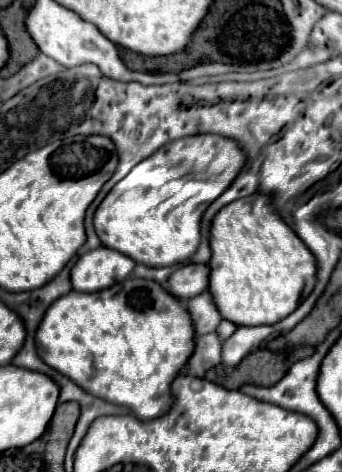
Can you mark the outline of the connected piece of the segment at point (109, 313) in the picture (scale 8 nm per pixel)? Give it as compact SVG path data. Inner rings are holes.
M136 277L124 279L92 295L70 291L70 295L56 299L48 307L48 315L42 317L42 323L36 331L36 353L46 365L78 383L78 387L82 387L86 393L98 395L114 405L126 405L138 419L156 419L170 409L170 383L178 375L180 367L188 363L192 349L194 329L182 303L168 295L160 283ZM88 363L92 363L94 369L90 379Z

